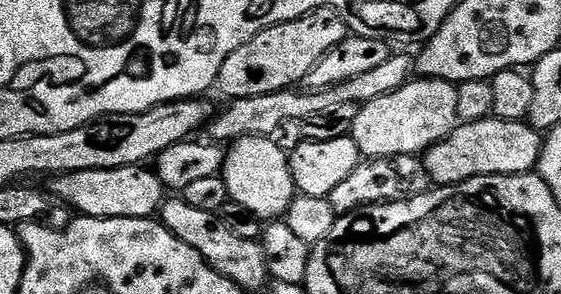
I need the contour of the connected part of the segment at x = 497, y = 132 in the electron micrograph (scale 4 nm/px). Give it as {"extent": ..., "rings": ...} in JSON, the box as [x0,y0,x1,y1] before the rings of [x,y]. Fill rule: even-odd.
{"extent":[423,117,542,185],"rings":[[[492,117],[474,123],[461,123],[443,141],[424,152],[423,164],[430,180],[437,185],[462,183],[471,177],[484,175],[528,175],[536,168],[541,156],[542,132],[530,127],[528,122],[503,121]]]}

